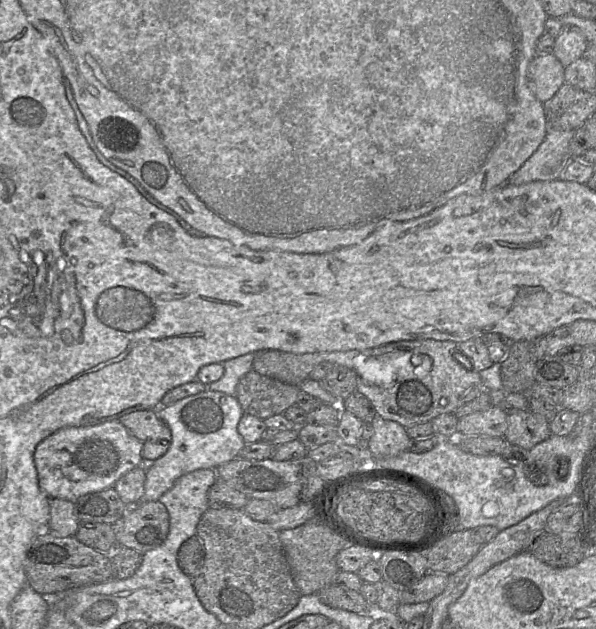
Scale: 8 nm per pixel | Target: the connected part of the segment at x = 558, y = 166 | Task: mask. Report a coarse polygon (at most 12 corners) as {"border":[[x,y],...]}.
{"border":[[550,128],[507,184],[559,180],[575,131]]}

